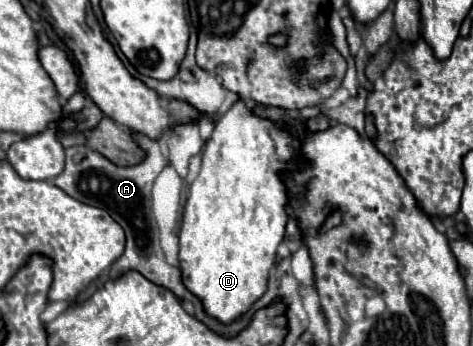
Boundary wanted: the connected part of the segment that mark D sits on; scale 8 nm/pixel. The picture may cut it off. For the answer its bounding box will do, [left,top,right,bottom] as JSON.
[179,99,309,323]

